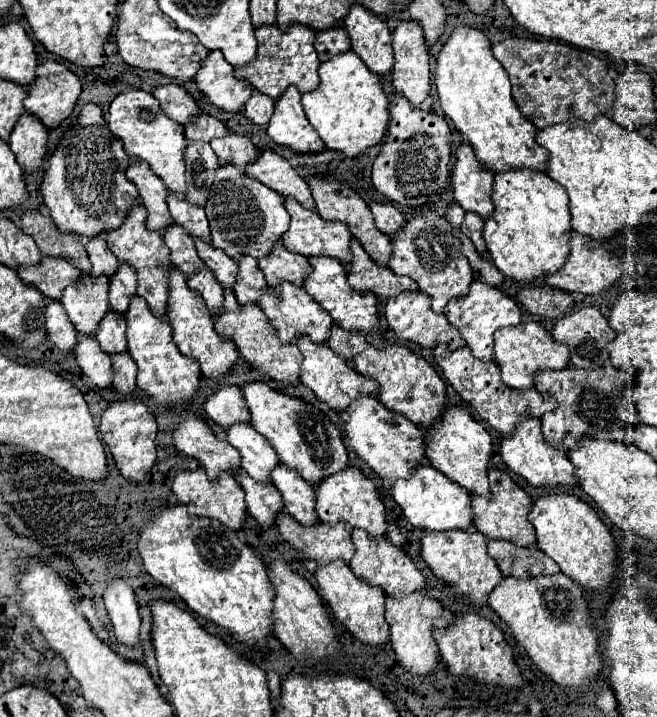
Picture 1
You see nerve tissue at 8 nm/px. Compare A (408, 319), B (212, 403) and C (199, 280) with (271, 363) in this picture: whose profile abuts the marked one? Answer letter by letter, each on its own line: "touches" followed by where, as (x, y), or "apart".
A: apart
B: apart
C: touches (221, 303)

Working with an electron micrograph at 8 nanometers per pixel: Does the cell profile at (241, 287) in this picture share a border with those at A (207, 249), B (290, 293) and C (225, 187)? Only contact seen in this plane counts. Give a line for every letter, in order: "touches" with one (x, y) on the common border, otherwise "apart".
A: touches (235, 275)
B: touches (260, 294)
C: touches (248, 255)

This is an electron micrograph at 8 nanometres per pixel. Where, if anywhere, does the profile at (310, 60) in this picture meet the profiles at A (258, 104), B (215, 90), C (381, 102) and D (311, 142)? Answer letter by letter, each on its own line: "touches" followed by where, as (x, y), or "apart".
A: touches (264, 93)
B: touches (242, 78)
C: touches (318, 80)
D: touches (287, 87)

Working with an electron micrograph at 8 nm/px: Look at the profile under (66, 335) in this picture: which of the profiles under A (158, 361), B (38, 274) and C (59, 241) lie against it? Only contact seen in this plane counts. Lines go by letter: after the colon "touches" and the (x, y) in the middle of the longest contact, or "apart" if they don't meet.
A: apart
B: touches (52, 298)
C: apart

